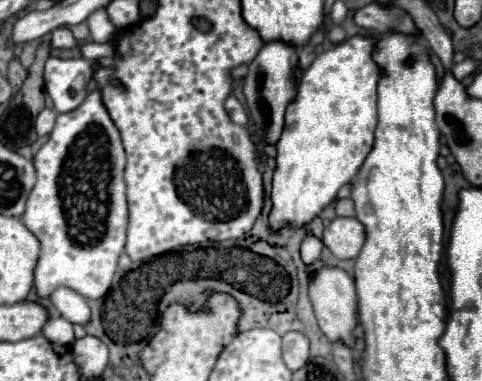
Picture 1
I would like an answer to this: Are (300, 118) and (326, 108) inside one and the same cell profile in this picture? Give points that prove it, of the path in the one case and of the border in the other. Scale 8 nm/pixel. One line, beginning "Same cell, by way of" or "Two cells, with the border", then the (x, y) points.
Same cell, by way of (313, 108)

